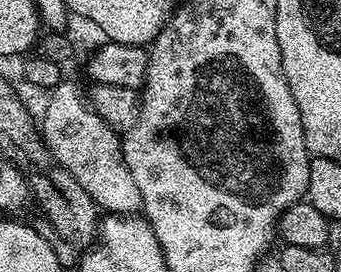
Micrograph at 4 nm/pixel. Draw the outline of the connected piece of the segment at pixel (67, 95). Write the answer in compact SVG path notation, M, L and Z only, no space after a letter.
M68 79L61 80L55 89L51 90L48 106L44 109L44 121L42 117L42 132L46 147L58 159L62 167L70 171L86 187L86 195L96 201L101 210L109 214L135 214L141 208L140 192L134 183L134 175L124 166L124 153L120 149L121 138L117 130L108 125L90 108L89 102L85 100L86 93L79 89L74 82Z

